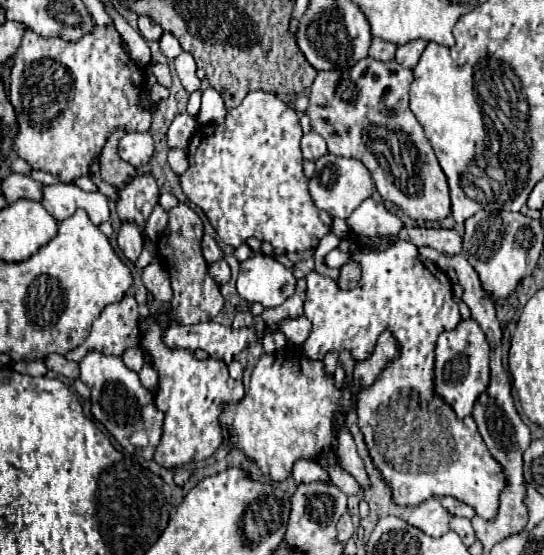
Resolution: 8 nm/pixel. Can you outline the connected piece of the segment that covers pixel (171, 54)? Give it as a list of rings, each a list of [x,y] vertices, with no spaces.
[[[164,33],[164,35],[162,35],[162,39],[160,39],[160,49],[162,49],[162,53],[164,53],[168,59],[174,59],[183,52],[181,46],[178,45],[178,41],[176,41],[170,33]]]

